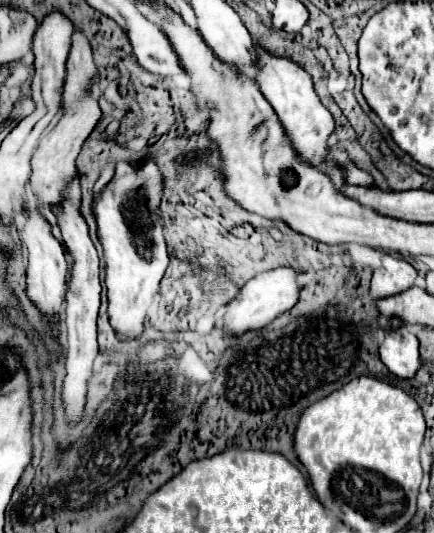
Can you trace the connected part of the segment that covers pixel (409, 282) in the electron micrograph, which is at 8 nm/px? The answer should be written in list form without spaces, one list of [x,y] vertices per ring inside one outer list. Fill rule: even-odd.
[[[384,256],[382,266],[374,270],[374,276],[370,282],[370,294],[374,300],[402,294],[414,286],[416,276],[418,276],[416,270],[408,262],[400,258]]]

